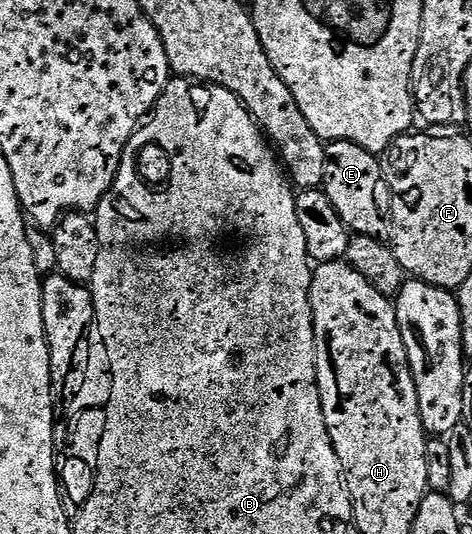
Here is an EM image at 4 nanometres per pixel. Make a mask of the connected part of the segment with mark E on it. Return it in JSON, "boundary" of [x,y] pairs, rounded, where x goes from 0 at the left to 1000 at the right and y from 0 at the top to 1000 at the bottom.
{"boundary":[[[701,264],[691,275],[686,337],[680,345],[735,433],[790,446],[809,446],[822,431],[811,403],[809,408],[801,403],[801,341],[805,348],[814,333],[811,313],[801,313],[801,301],[794,290],[754,270]]]}

